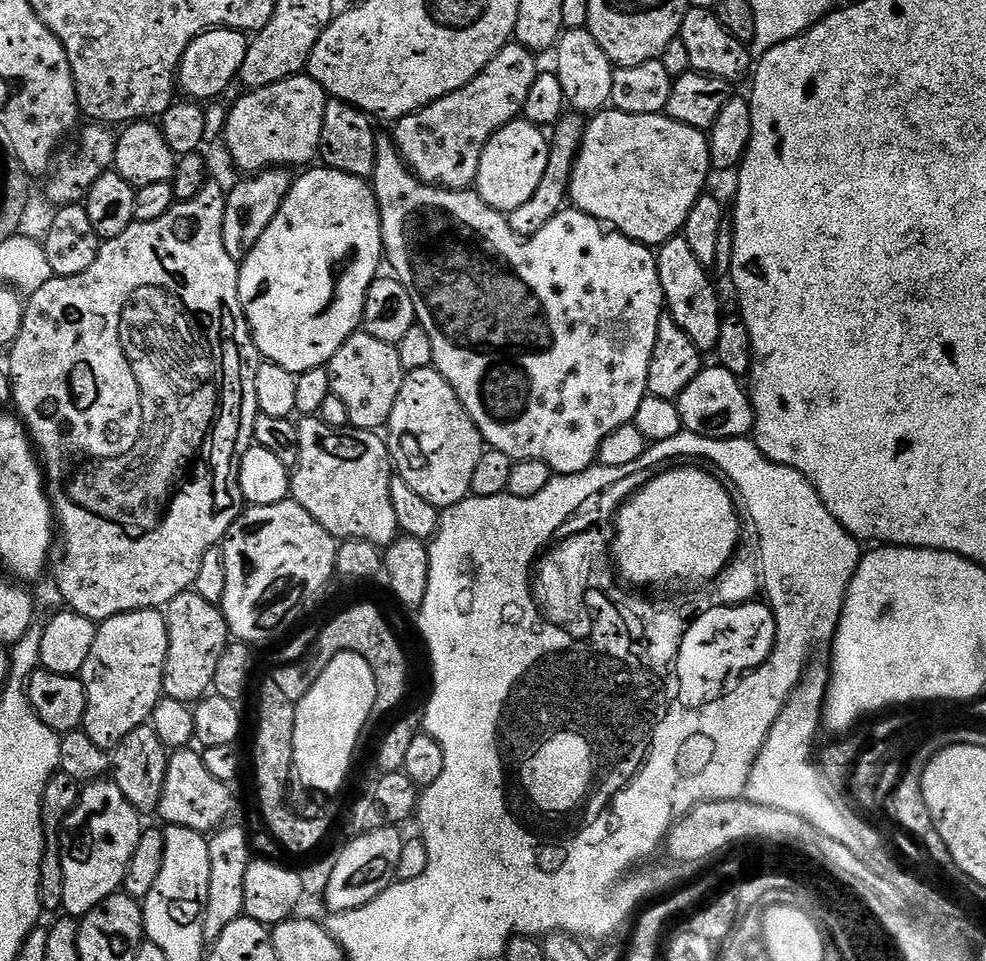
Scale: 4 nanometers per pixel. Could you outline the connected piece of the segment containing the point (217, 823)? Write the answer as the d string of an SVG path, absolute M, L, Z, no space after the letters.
M185 746L173 751L168 758L166 782L160 795L158 813L165 825L186 826L195 832L211 834L224 827L232 812L232 791L227 784L218 782L210 770L206 770L206 762L199 751L191 752L191 747Z

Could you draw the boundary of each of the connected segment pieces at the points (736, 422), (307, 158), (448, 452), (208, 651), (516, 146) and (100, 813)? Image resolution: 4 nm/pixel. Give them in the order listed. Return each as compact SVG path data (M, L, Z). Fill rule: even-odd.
M719 366L701 368L698 378L682 390L679 398L680 413L685 429L706 438L747 437L756 427L756 412L752 408L751 395L742 385L741 377L730 374L730 370Z
M301 74L243 94L245 96L236 105L228 108L228 121L223 131L223 139L241 173L255 174L266 168L288 170L291 164L308 166L317 159L324 111L329 101L317 80Z
M435 367L414 368L405 375L398 402L390 410L386 439L395 475L405 479L419 497L439 510L468 499L478 458L486 451L484 435Z
M194 590L178 594L166 605L168 617L168 653L164 667L164 696L174 702L195 705L213 691L214 670L228 649L230 633L223 611L206 602Z
M517 118L499 128L490 138L486 150L482 150L482 162L478 166L474 190L491 208L509 214L533 197L545 173L548 158L550 140L544 134L543 127L525 118Z
M105 778L89 783L80 793L76 809L64 819L60 834L60 857L62 858L62 902L63 911L72 918L87 917L93 910L101 907L117 891L123 889L126 870L130 870L130 858L134 858L134 849L142 831L141 813L137 812L122 794L120 785Z

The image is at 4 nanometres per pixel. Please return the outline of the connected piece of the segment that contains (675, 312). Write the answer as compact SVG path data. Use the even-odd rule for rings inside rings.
M680 234L673 236L665 244L659 245L656 252L656 265L658 266L658 278L662 282L664 291L667 315L672 316L674 322L678 322L678 326L682 326L682 330L686 330L686 334L690 334L690 342L694 342L694 346L698 346L701 354L715 353L718 346L722 311L720 312L720 296L716 293L715 286L712 285L713 277L710 275L709 269L704 268L702 263L698 262L697 255L690 250L689 243Z

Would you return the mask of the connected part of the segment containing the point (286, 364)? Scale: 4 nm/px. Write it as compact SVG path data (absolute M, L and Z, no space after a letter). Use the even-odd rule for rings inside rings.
M312 166L301 171L304 173L293 179L292 189L282 202L278 214L274 214L270 226L266 226L262 238L258 238L254 250L250 250L250 254L240 264L240 281L238 282L240 305L248 320L252 340L256 344L256 349L260 351L261 357L269 364L277 364L282 366L282 370L290 370L297 374L306 370L325 367L328 361L334 358L336 351L346 342L346 338L350 338L358 331L364 318L366 294L370 290L372 281L381 271L382 261L385 259L382 230L380 229L380 211L376 205L376 193L371 183L365 177L346 174L342 170L334 170L327 166L316 167Z

